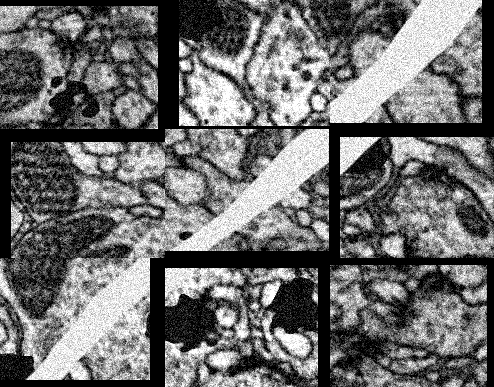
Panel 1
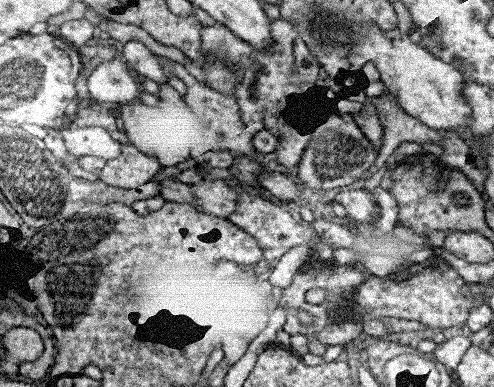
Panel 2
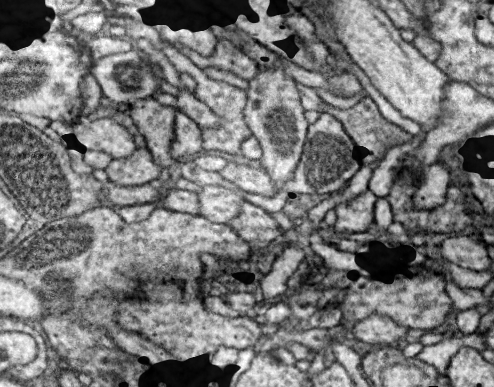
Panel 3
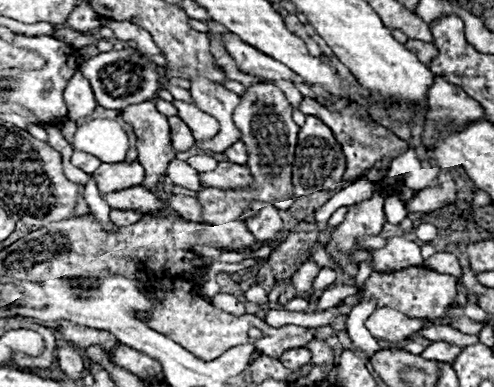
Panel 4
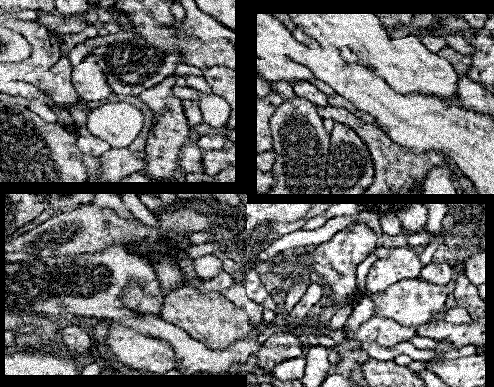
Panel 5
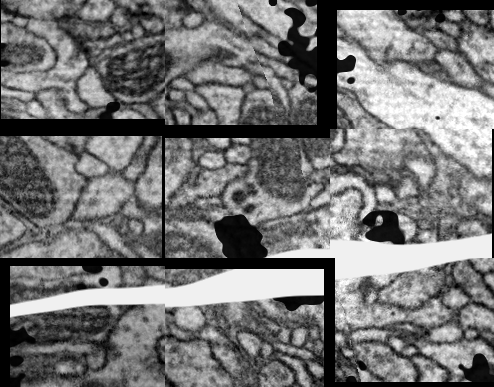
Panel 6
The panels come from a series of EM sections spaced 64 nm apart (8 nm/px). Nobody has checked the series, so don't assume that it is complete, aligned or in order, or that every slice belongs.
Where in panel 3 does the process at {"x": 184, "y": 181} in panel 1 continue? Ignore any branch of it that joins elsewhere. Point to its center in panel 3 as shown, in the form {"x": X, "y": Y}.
{"x": 217, "y": 204}

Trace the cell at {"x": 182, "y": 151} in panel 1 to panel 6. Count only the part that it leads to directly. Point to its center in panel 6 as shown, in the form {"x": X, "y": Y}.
{"x": 213, "y": 161}

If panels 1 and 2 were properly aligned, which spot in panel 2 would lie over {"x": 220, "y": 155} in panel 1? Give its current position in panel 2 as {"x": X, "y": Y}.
{"x": 240, "y": 169}

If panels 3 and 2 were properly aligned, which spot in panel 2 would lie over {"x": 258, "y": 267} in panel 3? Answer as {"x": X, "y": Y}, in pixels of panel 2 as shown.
{"x": 267, "y": 263}

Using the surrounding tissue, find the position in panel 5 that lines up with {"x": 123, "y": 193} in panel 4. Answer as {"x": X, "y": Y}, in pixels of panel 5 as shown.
{"x": 133, "y": 176}

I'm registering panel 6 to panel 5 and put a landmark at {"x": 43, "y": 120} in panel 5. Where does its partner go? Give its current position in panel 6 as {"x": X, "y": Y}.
{"x": 41, "y": 140}

